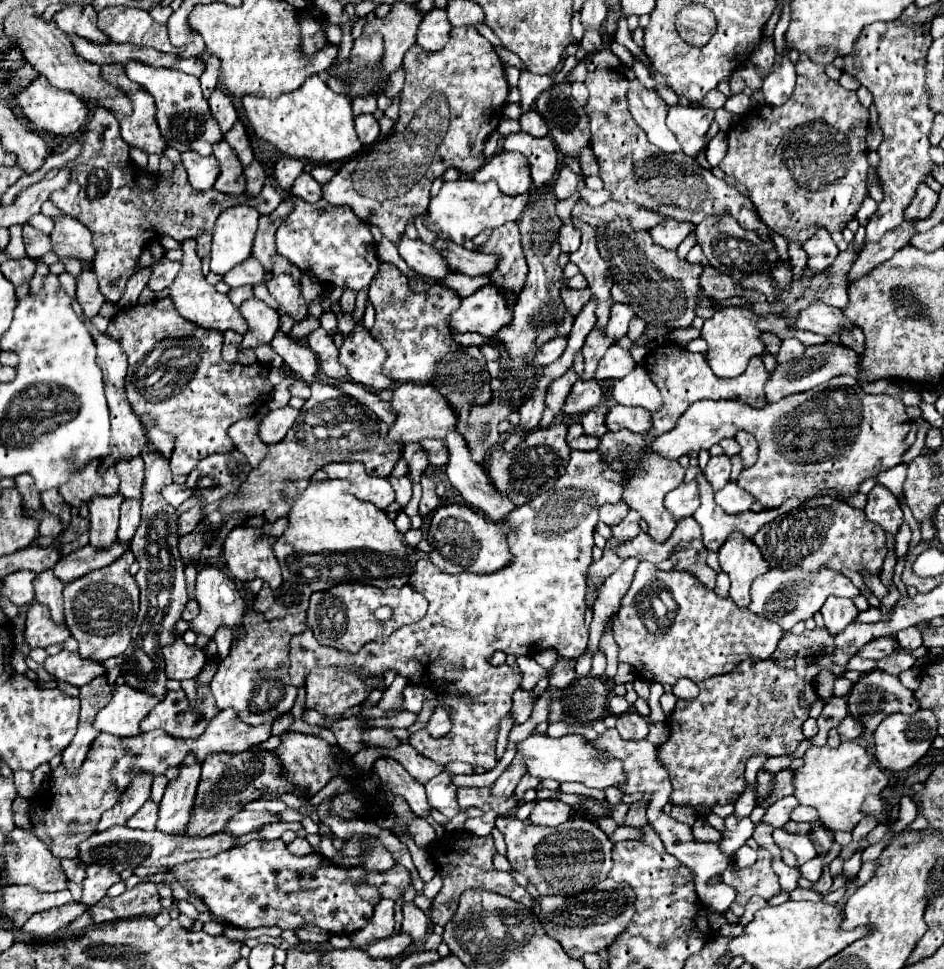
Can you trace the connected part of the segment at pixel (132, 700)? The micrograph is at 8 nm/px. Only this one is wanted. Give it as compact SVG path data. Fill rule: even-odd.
M114 685L110 703L96 713L94 729L116 737L132 737L140 733L140 721L160 699L134 691L128 685Z

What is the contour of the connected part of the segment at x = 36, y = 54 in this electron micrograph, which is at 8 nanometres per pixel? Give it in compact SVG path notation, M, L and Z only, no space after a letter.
M16 9L16 13L8 15L8 21L4 21L4 25L8 25L8 33L14 33L16 43L24 51L24 57L54 87L68 89L84 99L92 99L92 101L96 101L96 105L112 109L118 117L120 117L120 113L132 111L132 107L128 105L128 97L124 97L124 91L112 89L112 85L104 85L100 81L100 77L96 77L96 73L100 73L100 67L88 65L88 61L80 61L80 57L76 57L76 53L72 49L72 43L68 41L68 35L64 31L60 31L52 21L46 23L42 17L32 15L32 9Z

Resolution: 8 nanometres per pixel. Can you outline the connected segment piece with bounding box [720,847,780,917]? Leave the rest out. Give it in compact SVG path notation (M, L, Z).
M758 847L758 861L752 867L740 869L740 867L728 867L720 877L726 885L732 885L736 889L736 903L732 903L730 911L736 917L742 917L744 905L752 895L760 895L764 899L770 899L778 895L780 883L778 875L772 871L772 855L766 847Z

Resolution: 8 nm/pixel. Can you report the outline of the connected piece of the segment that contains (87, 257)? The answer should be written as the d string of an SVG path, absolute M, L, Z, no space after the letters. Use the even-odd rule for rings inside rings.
M68 215L56 217L50 241L52 251L58 255L58 259L74 257L80 261L92 261L96 255L96 249L92 245L92 233Z

